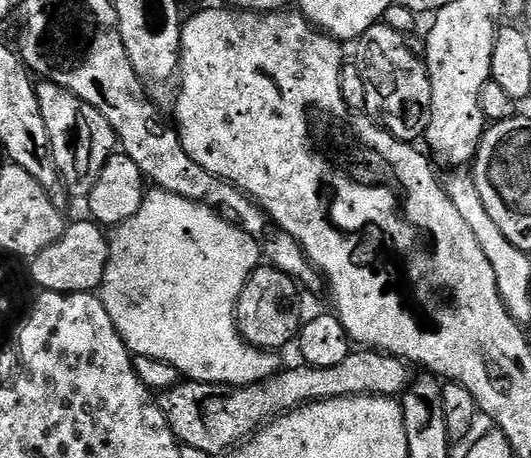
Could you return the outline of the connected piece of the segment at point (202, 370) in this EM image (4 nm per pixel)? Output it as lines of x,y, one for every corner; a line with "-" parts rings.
150,190
143,195
140,210
136,210
136,214
132,214
132,218
128,218
123,224
117,225
109,233
108,239
110,241
110,253
108,254
108,266
104,270
100,299
104,310
108,310
108,318
112,318
112,326
116,326
120,338
131,354
168,362
168,366
176,366
179,377
186,380
199,380
205,384
229,384
231,386
238,386
243,383
242,364
266,364
269,362
271,353
261,348
254,348
247,340
242,339
242,335
238,332
238,322
234,318
234,309
238,306
240,294
244,290
248,278
260,266
260,246
243,228
239,228
237,224
228,222
222,216
216,215
208,206
188,202
186,198
180,198
176,194

